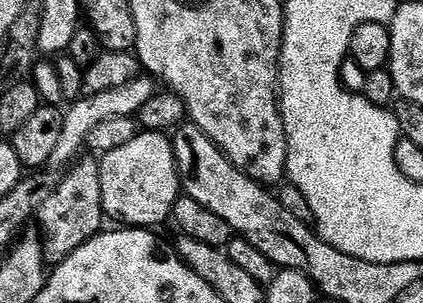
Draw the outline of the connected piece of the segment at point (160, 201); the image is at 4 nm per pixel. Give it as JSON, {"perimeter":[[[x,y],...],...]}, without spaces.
{"perimeter":[[[141,131],[133,139],[129,139],[129,143],[124,143],[122,147],[117,147],[117,151],[109,151],[102,154],[98,158],[99,178],[101,179],[101,203],[103,204],[104,214],[108,218],[111,217],[115,223],[122,223],[127,227],[159,227],[163,220],[170,218],[175,211],[175,205],[181,196],[181,182],[179,179],[179,168],[177,167],[177,159],[175,158],[175,142],[166,132],[146,132]]]}

